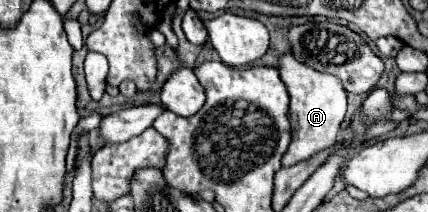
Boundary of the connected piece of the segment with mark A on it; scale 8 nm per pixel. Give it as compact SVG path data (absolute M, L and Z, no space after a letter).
M286 52L278 58L278 72L290 94L288 118L292 124L292 144L281 159L282 166L290 167L300 160L308 160L312 154L336 142L336 134L340 130L340 124L344 122L348 104L346 90L340 80L336 80L336 76L304 66L300 60L296 60L296 56L292 56L292 52Z

